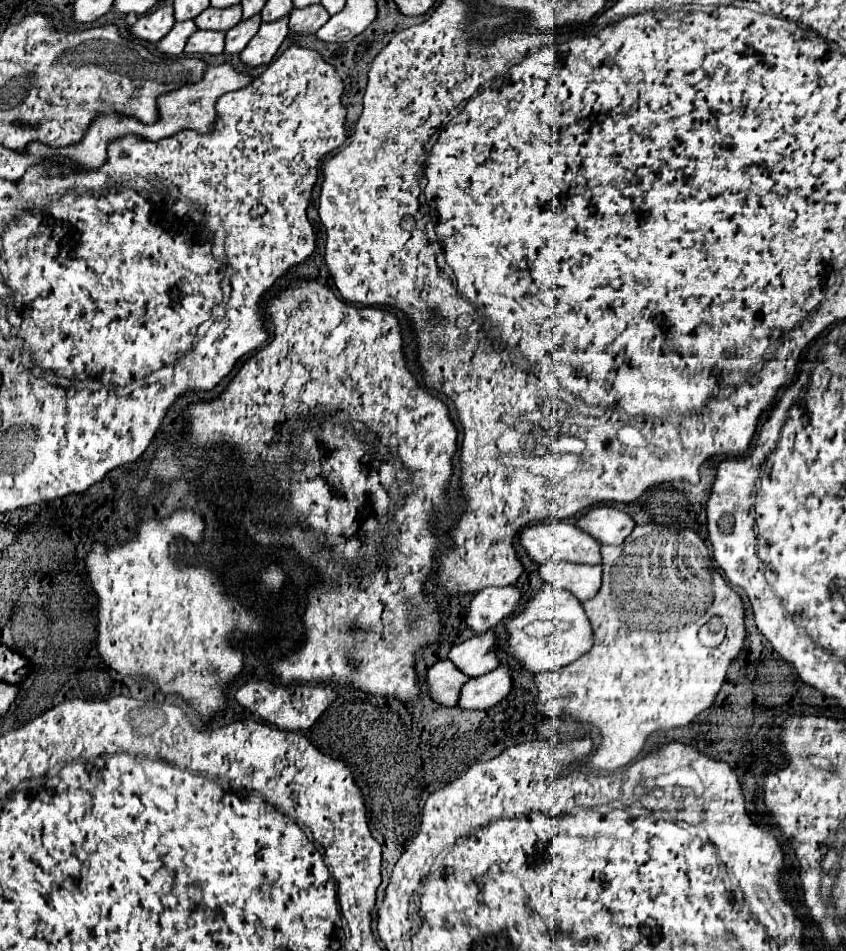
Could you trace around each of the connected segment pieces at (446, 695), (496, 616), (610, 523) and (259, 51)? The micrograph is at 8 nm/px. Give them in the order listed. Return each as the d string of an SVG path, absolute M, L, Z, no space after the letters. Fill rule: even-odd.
M441 660L433 664L427 672L427 684L431 688L431 698L445 706L455 706L461 696L463 684L469 680L467 674L463 674L457 666L451 664L451 660Z
M515 584L509 586L491 586L481 590L473 596L469 612L467 612L467 626L473 628L475 634L481 634L493 626L497 626L503 618L511 616L517 606L521 604L523 590Z
M613 506L593 508L579 518L577 524L591 532L591 536L595 536L601 544L623 544L623 540L635 528L635 520Z
M283 16L275 22L263 22L259 32L251 38L251 42L241 52L241 60L249 66L269 64L289 32L287 22L289 22L287 16Z

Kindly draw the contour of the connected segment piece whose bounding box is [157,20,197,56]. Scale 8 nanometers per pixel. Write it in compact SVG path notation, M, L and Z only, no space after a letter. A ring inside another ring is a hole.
M195 20L175 22L173 30L171 30L163 40L159 40L157 46L159 46L159 50L161 50L163 54L167 54L167 56L181 56L185 44L187 44L187 40L189 40L189 36L191 36L195 30L197 30Z

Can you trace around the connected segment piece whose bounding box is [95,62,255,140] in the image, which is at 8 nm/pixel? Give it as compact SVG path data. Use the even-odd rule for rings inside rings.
M225 62L221 66L209 66L209 70L201 82L181 86L179 90L159 98L161 120L157 124L143 126L131 118L131 126L135 126L135 130L119 130L119 126L111 126L111 122L115 122L115 118L111 118L111 114L103 114L103 118L99 118L99 122L95 122L95 134L99 134L99 138L115 138L115 134L123 134L123 136L133 134L133 136L141 136L143 140L149 140L149 138L161 140L161 138L167 138L171 134L177 134L179 130L199 130L201 134L207 134L215 126L215 116L217 116L215 104L217 104L217 100L231 90L239 90L239 88L247 86L251 80L255 80L255 76L239 72L229 62Z

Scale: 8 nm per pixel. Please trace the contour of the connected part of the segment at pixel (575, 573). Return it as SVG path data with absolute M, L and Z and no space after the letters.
M549 560L539 568L539 574L545 582L569 590L581 602L593 598L601 588L601 566L591 564L571 564L571 562L555 562Z

